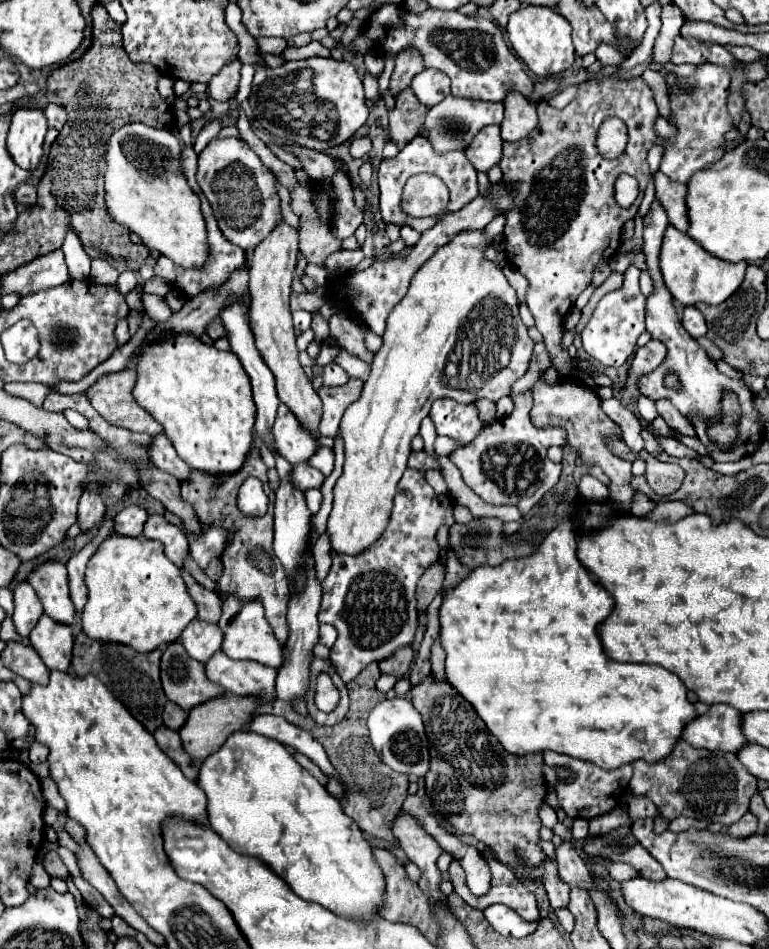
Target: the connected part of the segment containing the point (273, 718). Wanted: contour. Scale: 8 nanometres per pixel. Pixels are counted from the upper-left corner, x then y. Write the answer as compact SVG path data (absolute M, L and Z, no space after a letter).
M258 715L248 723L248 729L260 735L266 735L270 739L280 741L282 745L290 747L292 751L298 751L302 755L306 755L308 759L312 759L326 775L332 775L338 779L338 775L334 773L332 763L328 761L322 745L310 737L308 731L304 731L298 725L288 723L284 717L278 715Z

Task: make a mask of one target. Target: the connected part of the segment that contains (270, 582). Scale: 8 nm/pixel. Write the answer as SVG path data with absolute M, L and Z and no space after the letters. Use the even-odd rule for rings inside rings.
M256 447L250 449L250 453L248 453L248 457L246 457L246 461L242 465L242 469L238 469L236 473L214 475L214 473L204 473L204 471L192 469L190 479L188 481L182 481L182 487L180 487L182 489L182 499L194 507L200 523L202 525L222 527L222 529L228 531L228 541L226 541L226 547L224 547L224 551L220 555L222 565L224 565L224 571L222 571L222 577L218 581L208 579L202 573L202 569L198 567L198 563L192 559L192 555L188 555L184 559L184 569L188 573L192 573L194 579L202 587L206 587L206 589L214 589L214 591L220 589L220 591L226 591L226 593L234 593L240 599L260 597L262 599L262 605L266 609L266 619L270 621L270 625L274 629L274 635L278 637L280 643L286 643L286 639L288 639L286 603L290 599L290 589L288 589L288 577L284 573L284 567L280 565L278 557L272 551L272 521L274 521L272 509L268 509L268 513L264 517L246 517L236 507L238 489L240 489L242 481L248 475L258 477L262 481L262 485L264 485L266 495L270 497L270 501L274 501L274 491L270 489L268 479L266 479L266 465L262 463L260 451ZM262 549L266 553L270 553L272 561L262 561Z

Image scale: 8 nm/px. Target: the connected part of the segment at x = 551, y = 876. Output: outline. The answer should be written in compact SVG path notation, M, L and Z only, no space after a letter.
M546 859L542 877L544 877L544 887L546 887L546 893L548 893L552 909L566 907L568 901L570 901L570 897L568 897L570 895L570 887L560 881L558 871L556 871L556 863L552 859Z

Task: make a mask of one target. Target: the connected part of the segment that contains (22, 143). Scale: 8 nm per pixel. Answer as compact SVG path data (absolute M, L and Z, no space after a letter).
M20 107L12 115L12 125L8 131L8 151L22 169L34 169L38 165L46 131L48 123L40 107Z

